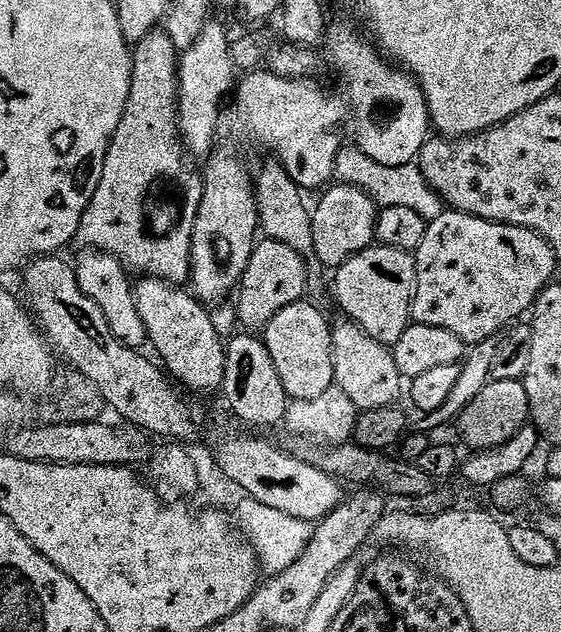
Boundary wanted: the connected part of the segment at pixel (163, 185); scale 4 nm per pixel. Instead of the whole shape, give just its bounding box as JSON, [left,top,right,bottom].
[77,32,204,284]

